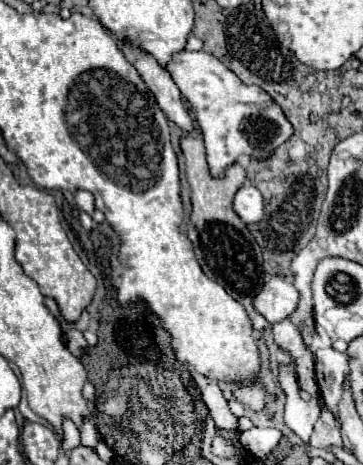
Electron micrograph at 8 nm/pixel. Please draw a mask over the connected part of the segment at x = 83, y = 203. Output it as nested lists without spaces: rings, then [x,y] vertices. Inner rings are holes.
[[[78,191],[76,197],[74,197],[74,201],[76,201],[76,207],[78,207],[80,211],[86,211],[88,215],[94,213],[94,195],[92,195],[92,193]]]

